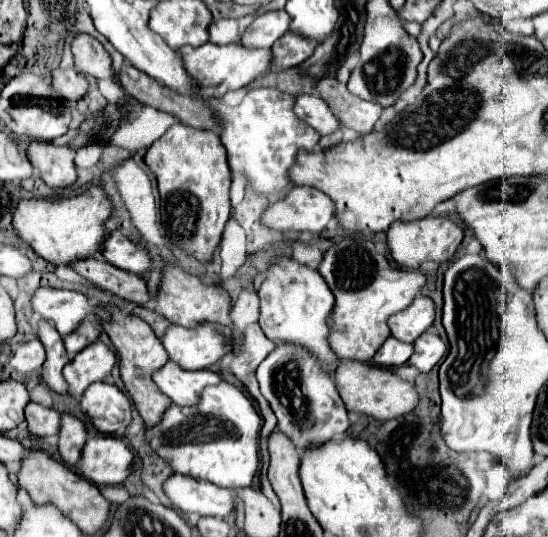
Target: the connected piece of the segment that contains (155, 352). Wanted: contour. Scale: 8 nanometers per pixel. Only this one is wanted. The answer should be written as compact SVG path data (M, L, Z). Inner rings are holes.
M105 304L103 308L111 312L111 322L101 322L101 328L109 334L113 346L119 352L121 380L123 380L127 392L131 394L131 398L135 402L135 408L137 408L137 412L141 414L141 418L145 422L145 428L153 428L161 422L165 410L171 406L171 400L155 386L155 382L151 378L153 372L161 370L163 364L169 360L167 352L165 352L161 340L149 328L147 322L143 322L141 318L135 318L135 316L125 316L115 306L109 306L109 304Z

